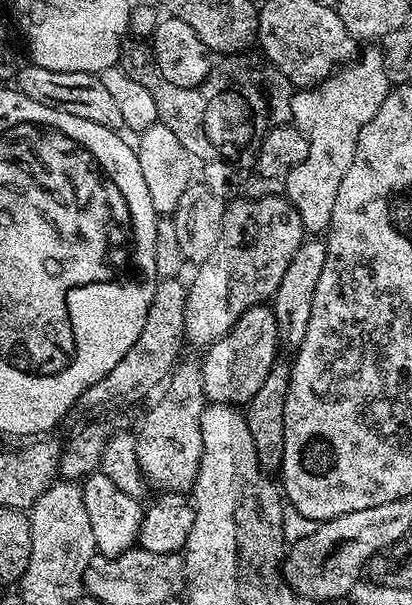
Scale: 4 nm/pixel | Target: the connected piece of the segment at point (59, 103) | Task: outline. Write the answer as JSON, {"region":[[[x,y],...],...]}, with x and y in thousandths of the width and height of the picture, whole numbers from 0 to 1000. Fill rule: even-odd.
{"region":[[[61,106],[51,117],[39,117],[39,147],[56,152],[56,159],[75,159],[92,172],[114,172],[114,179],[143,179],[143,185],[165,185],[170,192],[194,192],[199,198],[223,198],[228,205],[250,205],[250,212],[269,212],[291,217],[299,210],[299,192],[289,187],[289,177],[279,165],[250,145],[250,132],[233,121],[211,117],[126,117],[119,112],[100,112],[78,106]]]}

